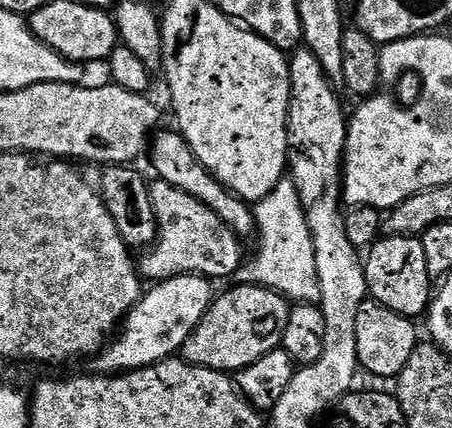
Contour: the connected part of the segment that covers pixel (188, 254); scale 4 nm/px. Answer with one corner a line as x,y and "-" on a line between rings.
160,179
154,183
150,185
151,201
155,220
159,223
159,235
137,260
139,275
144,281
158,282
172,276
228,278
233,275
245,260
243,248
239,245
242,244
240,237
229,230
229,226
225,226
209,206
185,194
185,190
177,190
177,186
169,186
169,182

